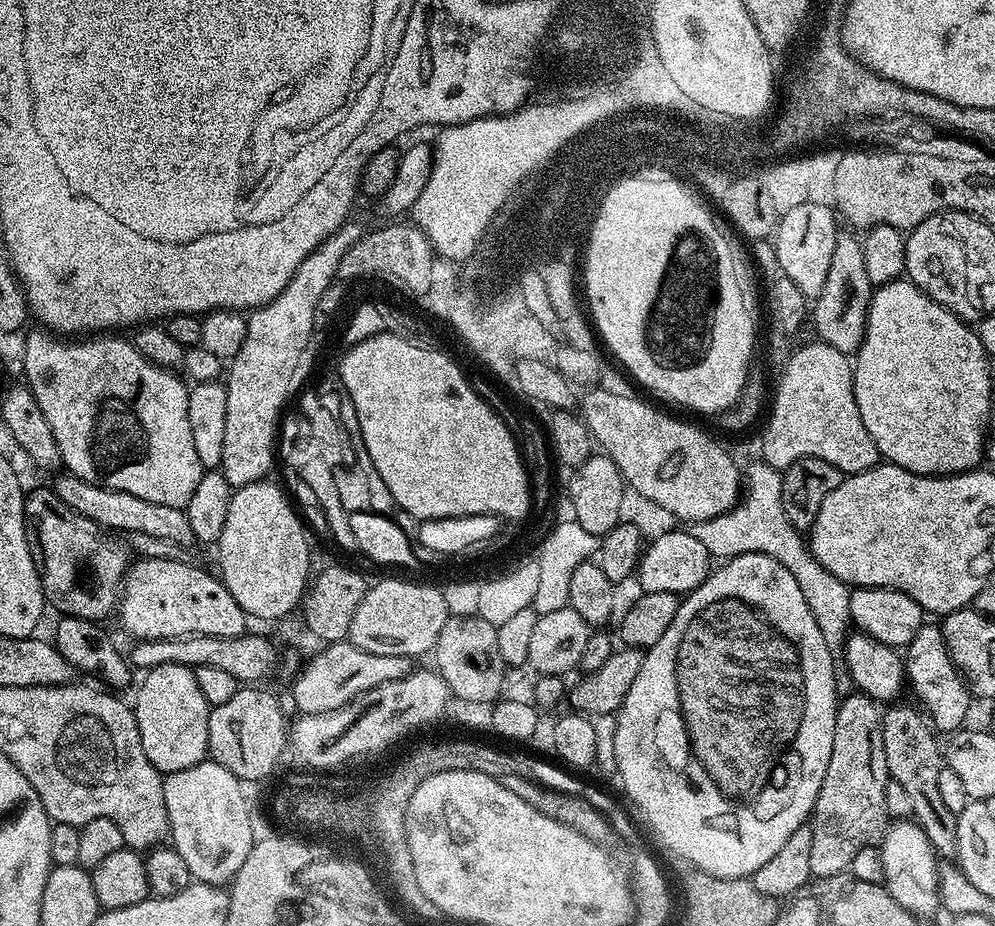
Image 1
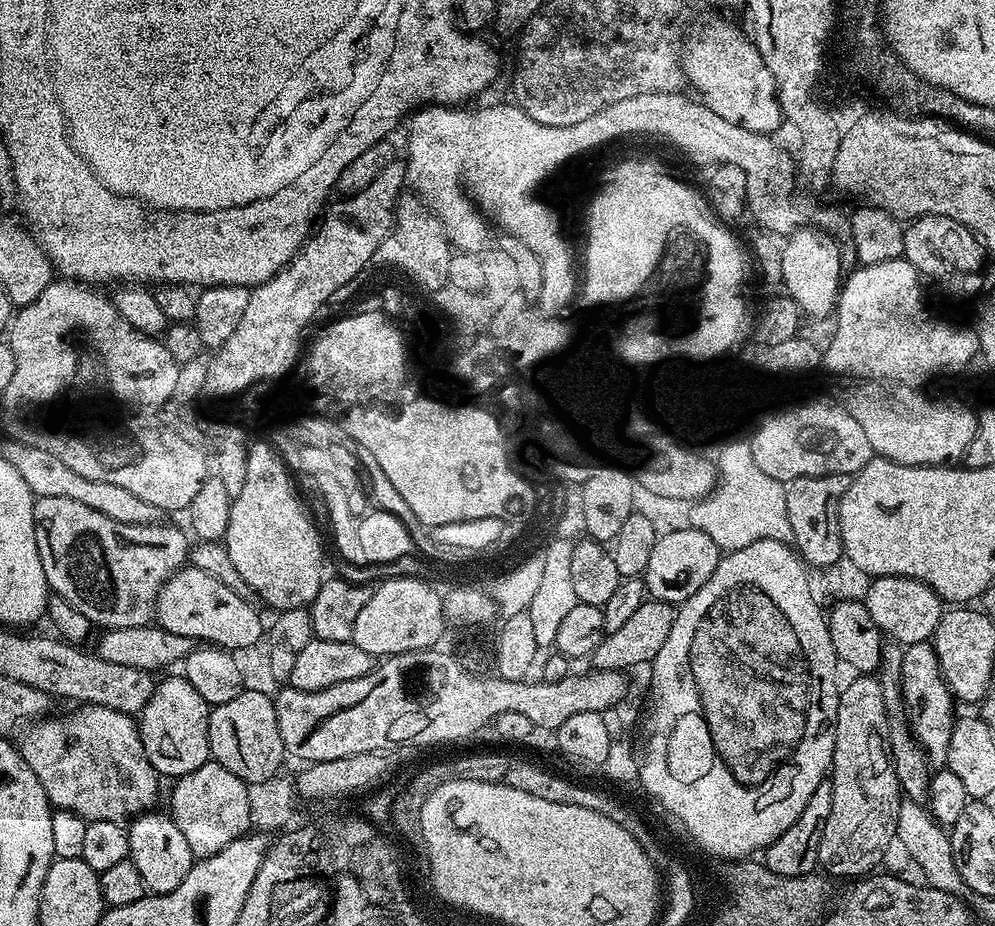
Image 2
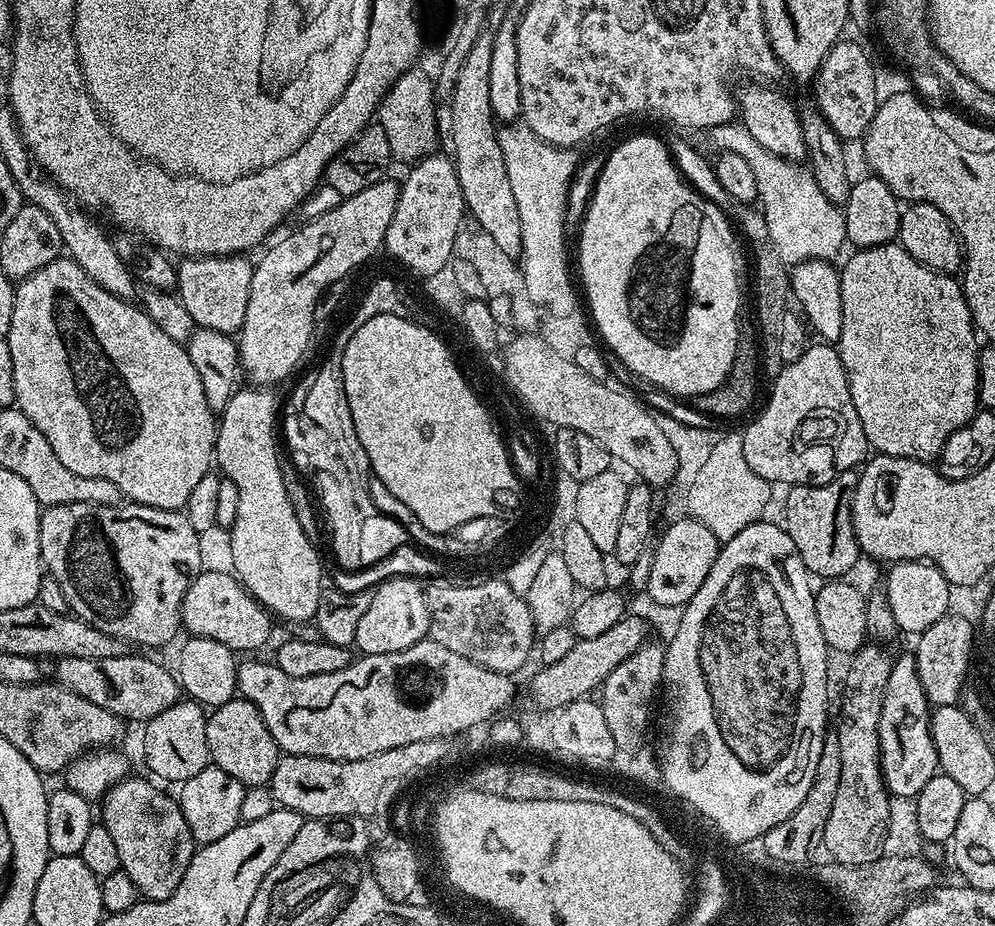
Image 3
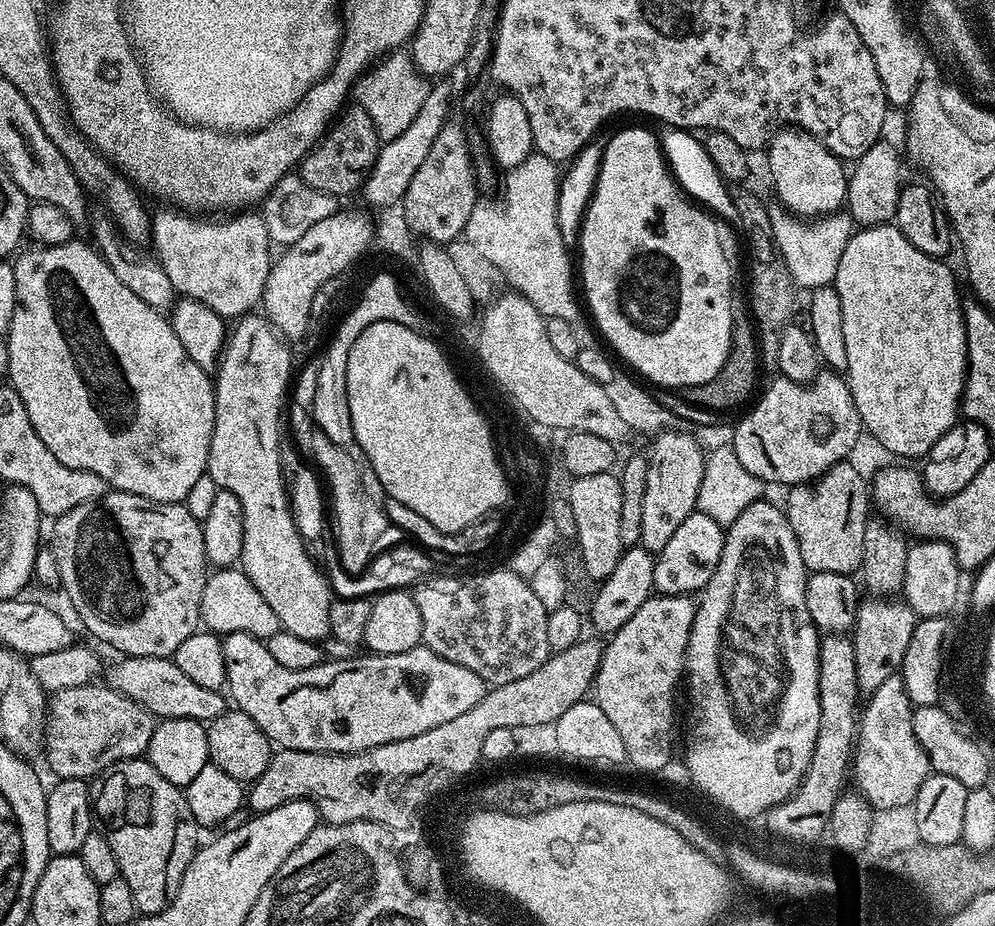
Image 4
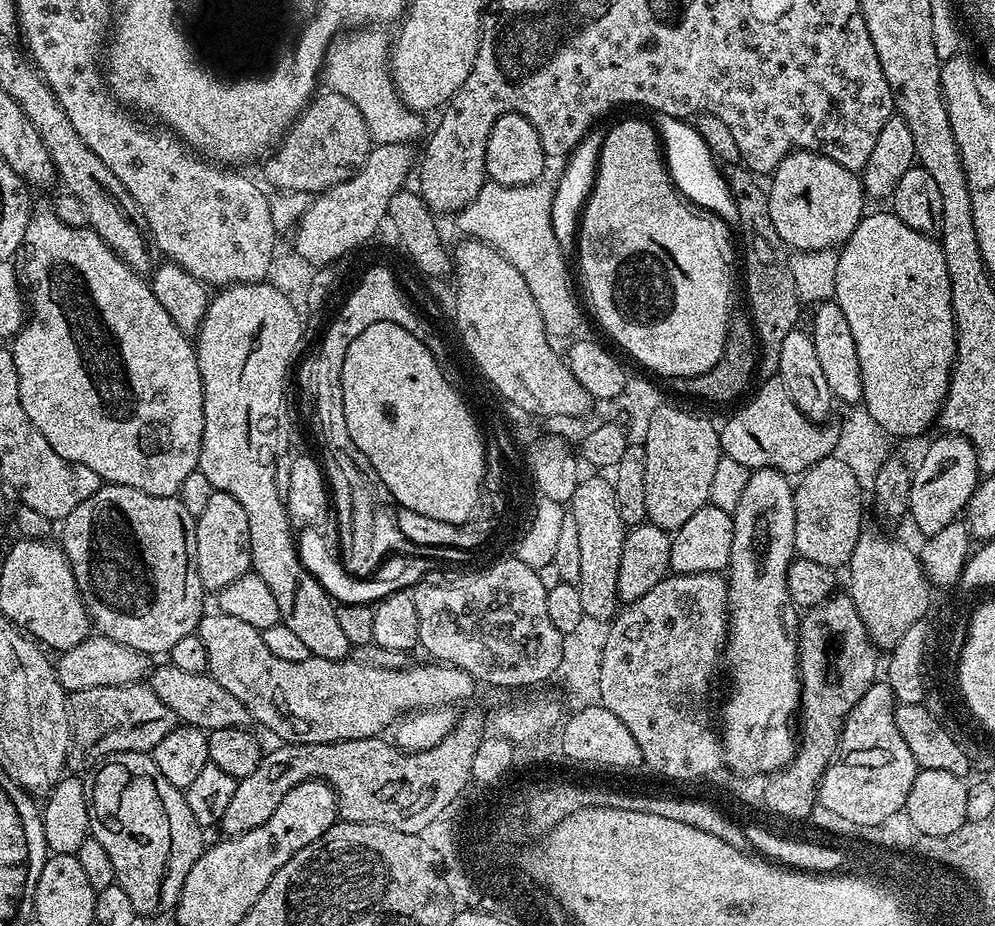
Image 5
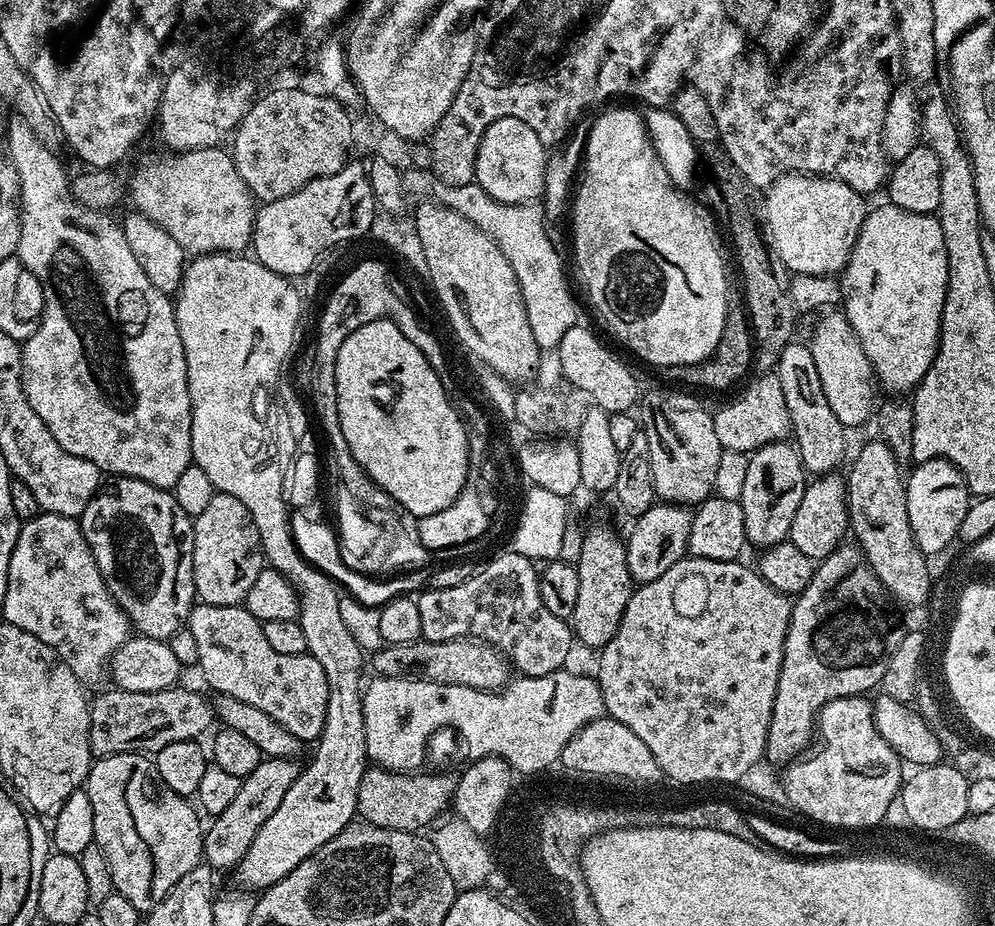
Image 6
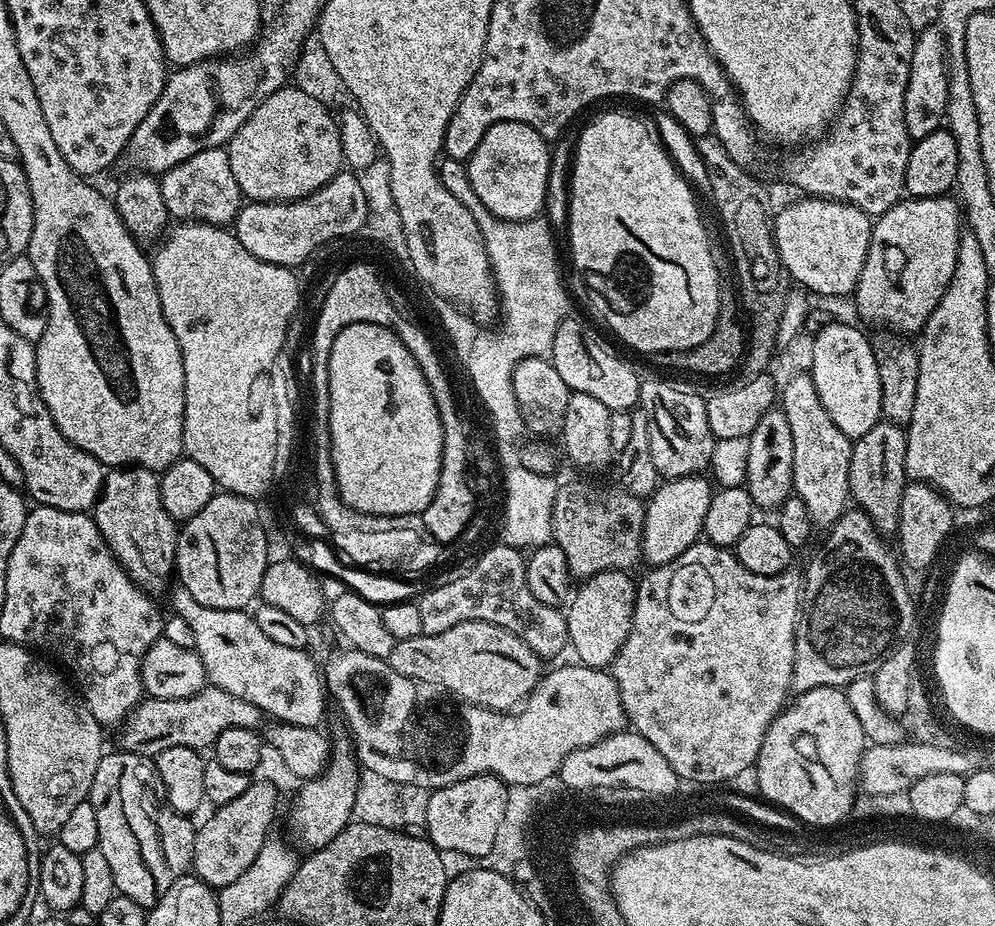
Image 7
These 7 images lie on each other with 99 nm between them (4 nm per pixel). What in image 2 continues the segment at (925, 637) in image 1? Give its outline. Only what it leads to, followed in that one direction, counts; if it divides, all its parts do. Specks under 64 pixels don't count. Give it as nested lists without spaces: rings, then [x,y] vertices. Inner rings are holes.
[[[923,640],[905,647],[902,654],[902,698],[908,723],[913,734],[916,735],[916,741],[928,755],[929,765],[947,765],[950,734],[958,716],[957,713],[952,713],[954,697],[938,666],[936,651],[932,649],[929,641]]]

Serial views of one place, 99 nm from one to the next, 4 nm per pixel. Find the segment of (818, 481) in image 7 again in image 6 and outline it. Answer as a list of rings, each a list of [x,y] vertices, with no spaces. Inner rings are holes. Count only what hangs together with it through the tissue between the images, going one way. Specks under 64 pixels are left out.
[[[791,342],[778,358],[774,375],[782,382],[782,398],[786,398],[786,410],[790,414],[791,439],[800,453],[805,473],[827,474],[835,472],[844,460],[844,435],[846,429],[830,410],[830,401],[822,391],[822,378],[818,378],[818,366],[814,366],[814,354],[807,343]]]

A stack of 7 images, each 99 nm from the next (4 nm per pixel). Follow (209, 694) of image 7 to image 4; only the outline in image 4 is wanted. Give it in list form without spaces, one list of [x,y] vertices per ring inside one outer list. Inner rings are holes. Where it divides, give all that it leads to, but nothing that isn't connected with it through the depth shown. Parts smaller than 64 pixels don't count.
[[[103,683],[70,686],[51,693],[47,701],[42,752],[48,755],[48,768],[53,777],[87,781],[88,776],[99,777],[120,760],[143,757],[157,723],[157,717],[150,710]]]

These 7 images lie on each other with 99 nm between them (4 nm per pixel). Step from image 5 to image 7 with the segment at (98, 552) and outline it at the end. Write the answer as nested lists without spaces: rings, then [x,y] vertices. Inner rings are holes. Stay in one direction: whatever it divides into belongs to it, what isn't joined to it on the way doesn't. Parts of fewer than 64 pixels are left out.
[[[139,466],[113,467],[105,475],[94,519],[106,546],[128,577],[153,597],[160,598],[164,591],[165,595],[174,580],[178,524],[162,506],[160,476]]]

